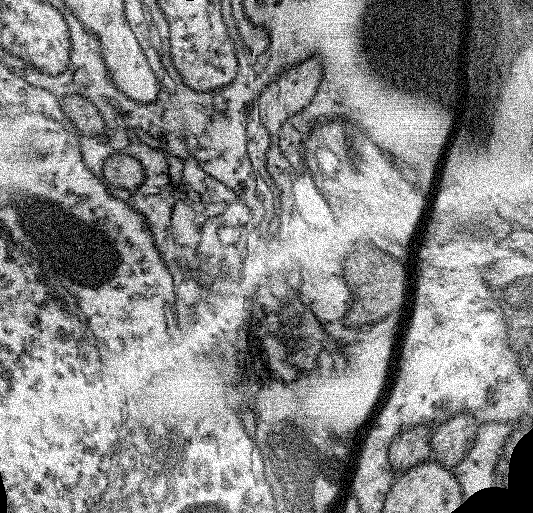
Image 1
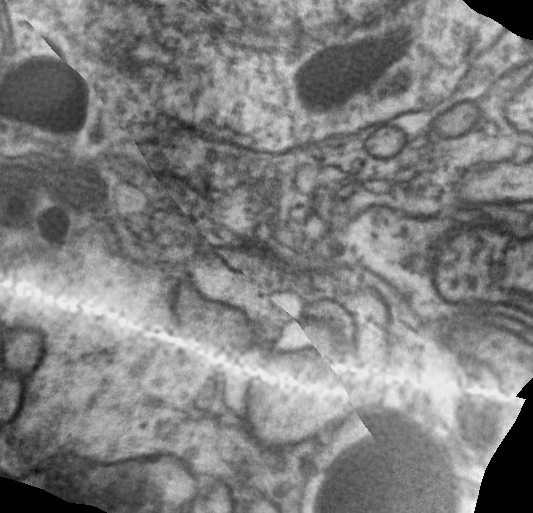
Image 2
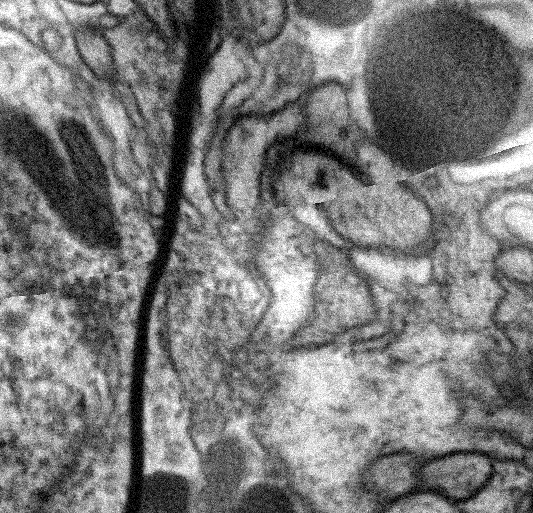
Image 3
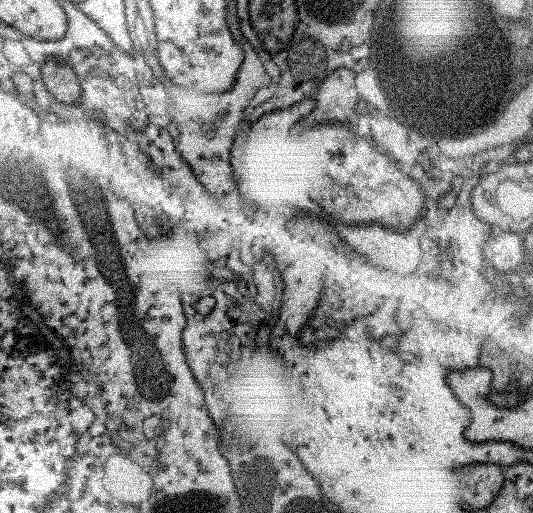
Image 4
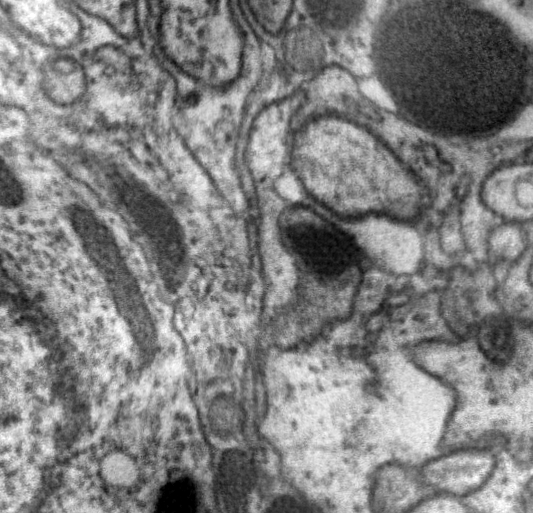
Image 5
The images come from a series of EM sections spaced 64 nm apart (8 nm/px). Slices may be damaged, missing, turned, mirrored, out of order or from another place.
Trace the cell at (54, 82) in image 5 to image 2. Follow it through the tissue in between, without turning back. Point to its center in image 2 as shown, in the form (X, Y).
(452, 123)

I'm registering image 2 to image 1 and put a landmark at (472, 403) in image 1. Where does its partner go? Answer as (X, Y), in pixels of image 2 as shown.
(19, 423)

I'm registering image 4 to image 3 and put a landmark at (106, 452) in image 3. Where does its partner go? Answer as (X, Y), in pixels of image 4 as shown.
(101, 469)

